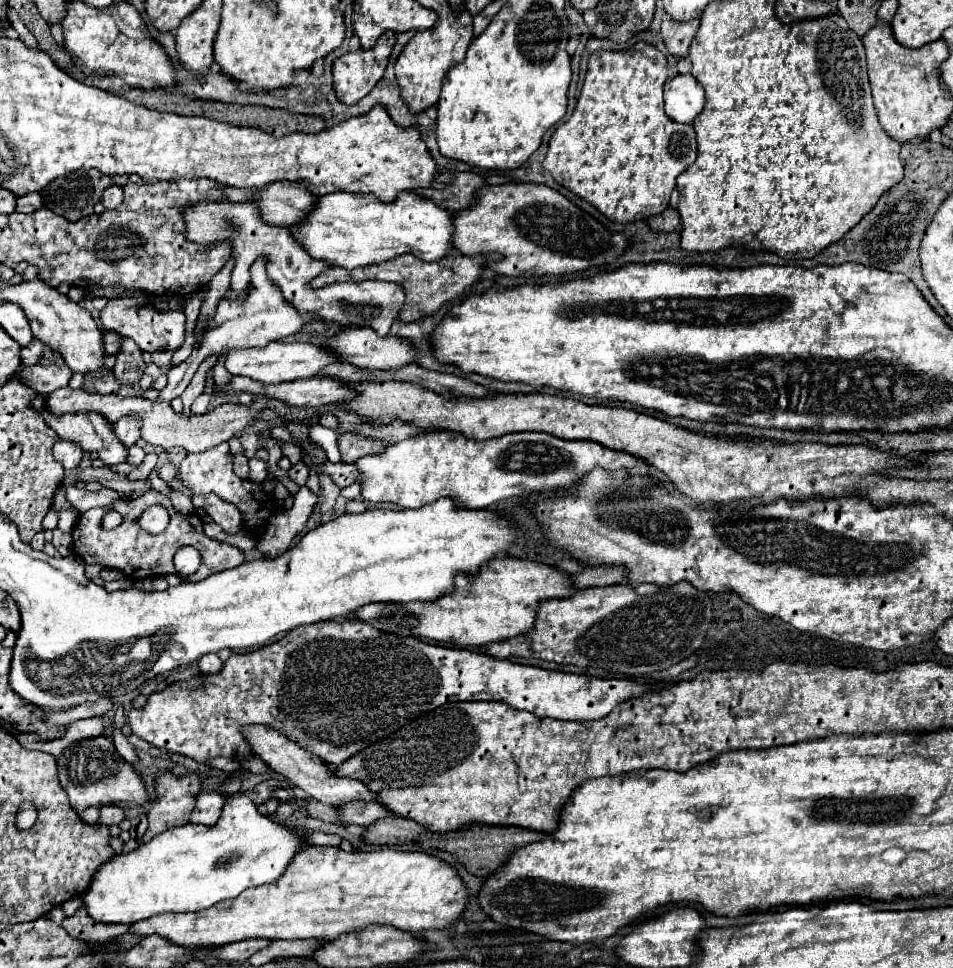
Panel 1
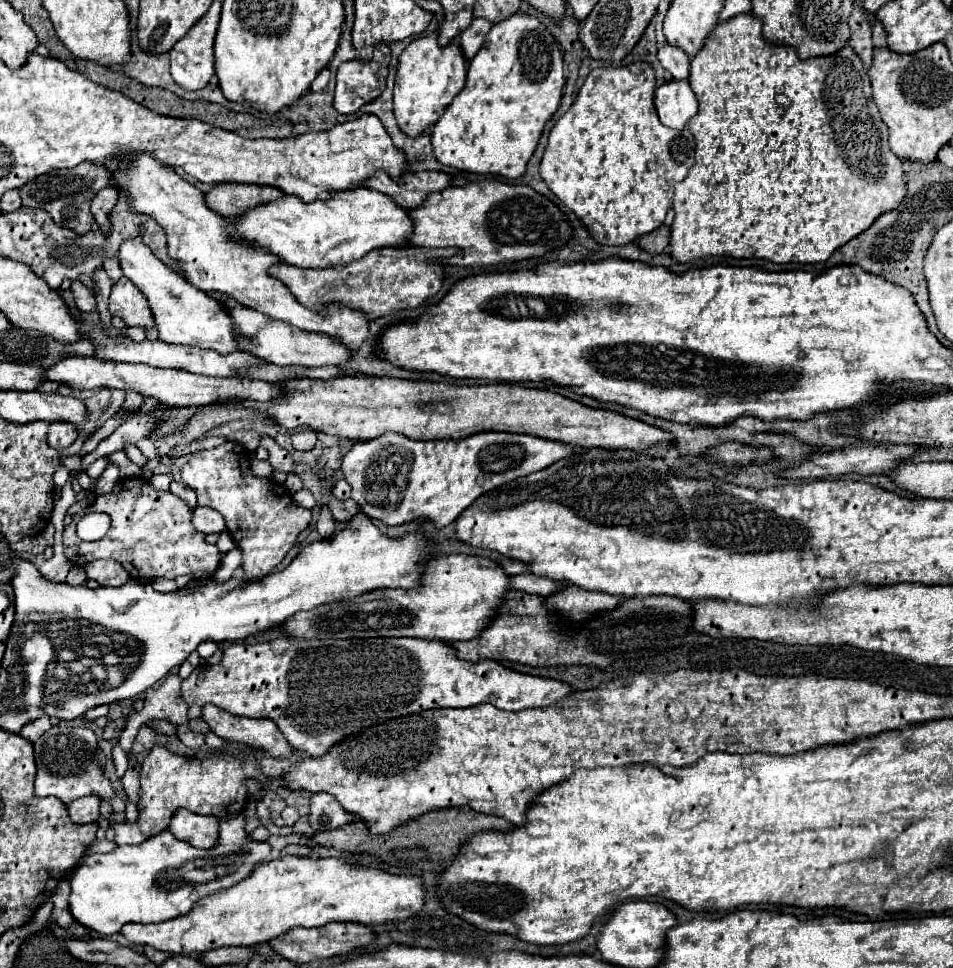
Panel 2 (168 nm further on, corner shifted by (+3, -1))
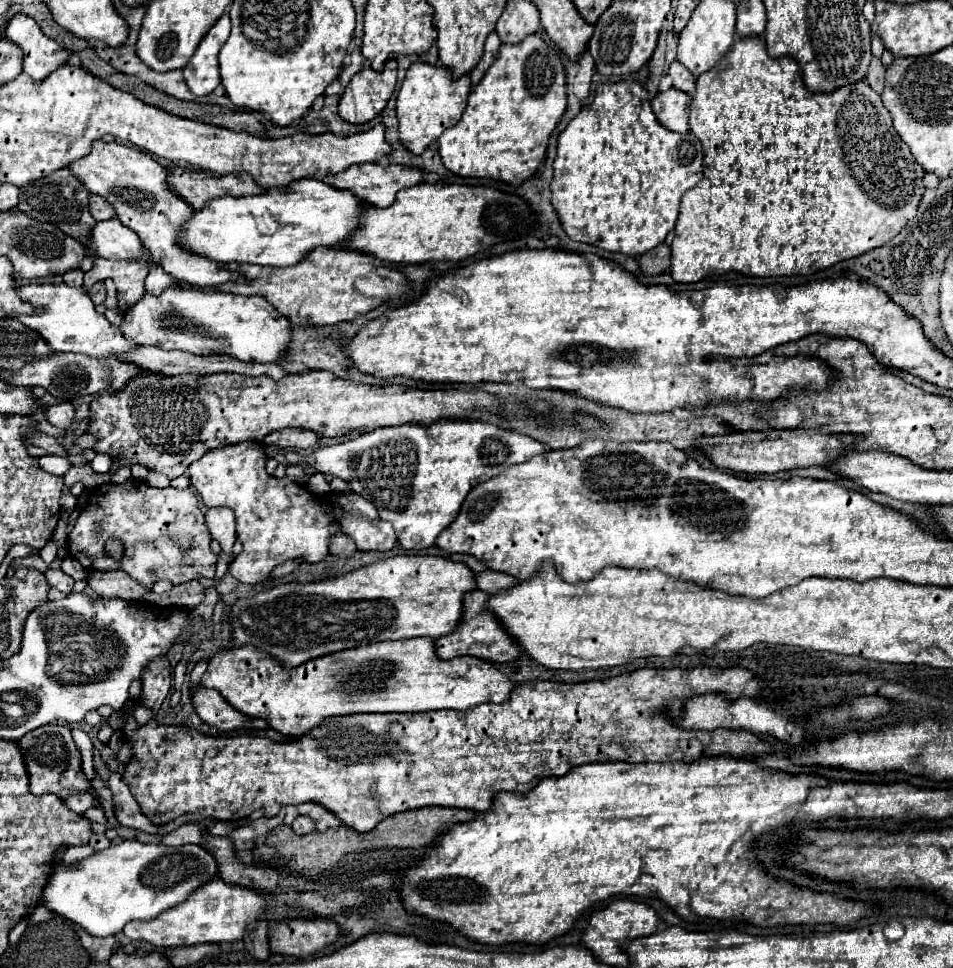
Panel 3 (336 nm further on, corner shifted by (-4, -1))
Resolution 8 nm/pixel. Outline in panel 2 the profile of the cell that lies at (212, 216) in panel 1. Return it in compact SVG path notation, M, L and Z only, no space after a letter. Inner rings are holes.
M138 153L130 161L122 161L118 169L112 171L110 187L124 191L128 197L128 209L132 213L144 213L166 231L168 255L180 263L180 271L188 283L202 291L218 291L238 299L242 305L258 309L268 317L280 319L288 325L294 325L308 333L324 333L338 339L348 349L358 349L368 337L368 319L360 311L348 307L332 305L328 315L312 313L302 307L296 297L282 285L282 281L270 277L266 271L274 263L280 263L278 257L262 251L250 249L248 243L232 241L226 237L226 221L222 215L208 209L200 189L186 183L174 169L154 161L148 153Z

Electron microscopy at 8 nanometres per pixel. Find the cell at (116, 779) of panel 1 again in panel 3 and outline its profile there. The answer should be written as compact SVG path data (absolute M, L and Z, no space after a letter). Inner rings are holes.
M43 725L41 729L35 729L33 733L27 733L17 741L21 745L21 751L25 753L29 779L31 779L31 793L33 795L47 795L53 793L61 799L67 799L71 795L79 793L93 793L91 781L81 769L81 753L71 737L71 729L65 725Z

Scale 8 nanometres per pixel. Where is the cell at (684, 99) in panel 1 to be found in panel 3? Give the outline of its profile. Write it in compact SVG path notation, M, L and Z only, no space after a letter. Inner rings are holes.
M673 87L663 93L657 93L657 97L651 101L653 113L657 115L659 123L677 133L689 131L689 125L687 125L689 111L691 111L689 105L691 105L691 97Z

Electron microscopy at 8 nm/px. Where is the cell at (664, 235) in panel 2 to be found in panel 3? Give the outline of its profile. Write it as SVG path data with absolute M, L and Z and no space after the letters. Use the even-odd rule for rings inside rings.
M667 243L657 245L657 249L647 251L639 257L639 265L645 275L657 275L661 271L667 271L671 263L671 247Z

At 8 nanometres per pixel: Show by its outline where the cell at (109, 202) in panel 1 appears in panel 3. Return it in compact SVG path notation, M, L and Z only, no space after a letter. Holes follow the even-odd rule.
M91 195L89 197L89 211L95 217L95 221L107 221L107 219L115 219L115 209L109 207L109 203L105 201L105 197L101 195Z

